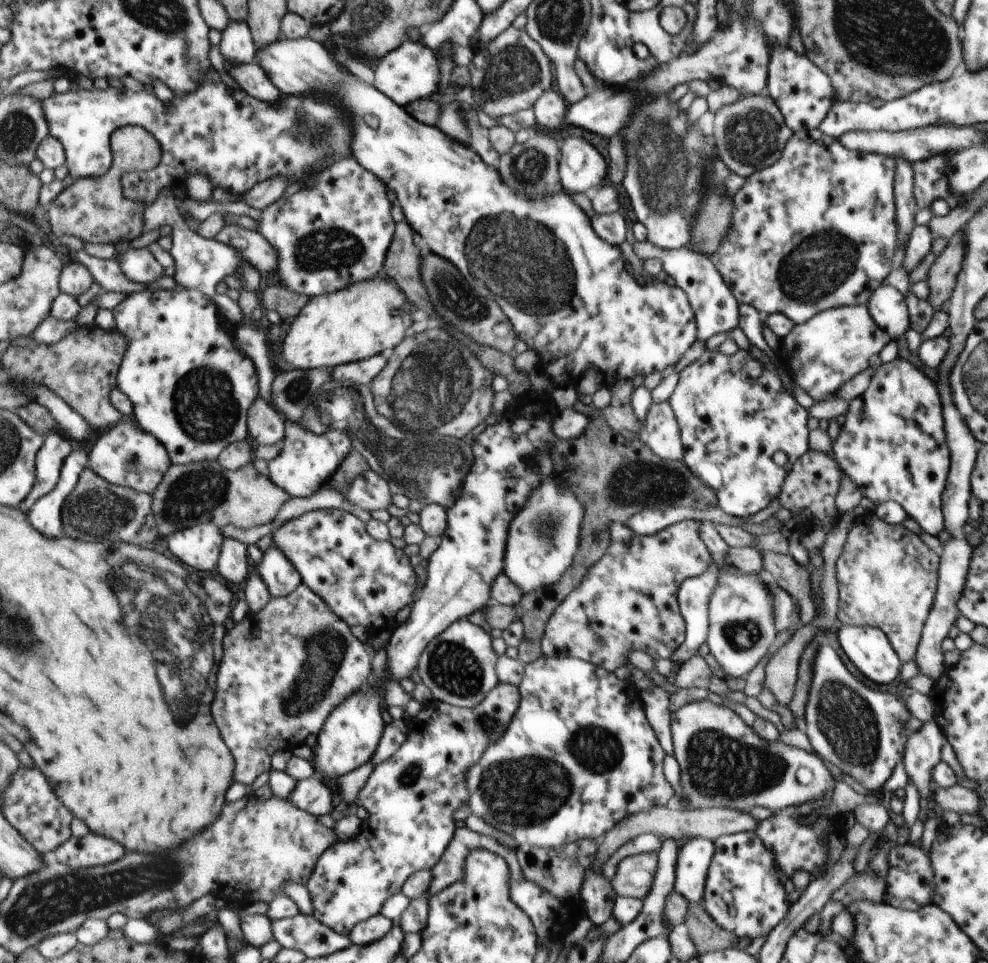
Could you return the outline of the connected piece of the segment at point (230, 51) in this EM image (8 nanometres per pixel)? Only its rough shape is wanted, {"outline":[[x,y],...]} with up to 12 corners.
{"outline":[[231,21],[219,49],[229,66],[257,60],[248,21]]}

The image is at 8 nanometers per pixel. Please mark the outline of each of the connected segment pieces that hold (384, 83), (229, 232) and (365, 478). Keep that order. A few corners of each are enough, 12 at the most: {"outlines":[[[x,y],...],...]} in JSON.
{"outlines":[[[420,41],[383,55],[373,87],[400,107],[438,92],[437,54]],[[236,224],[216,239],[236,248],[262,275],[280,265],[278,250],[261,231]],[[370,468],[347,489],[349,502],[367,511],[386,509],[386,480]]]}

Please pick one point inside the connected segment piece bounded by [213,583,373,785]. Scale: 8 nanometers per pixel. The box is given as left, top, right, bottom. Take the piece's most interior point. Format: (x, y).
(285, 669)

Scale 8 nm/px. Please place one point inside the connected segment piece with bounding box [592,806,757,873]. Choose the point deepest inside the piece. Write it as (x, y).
(709, 823)

